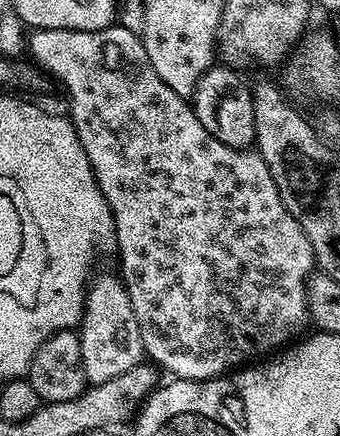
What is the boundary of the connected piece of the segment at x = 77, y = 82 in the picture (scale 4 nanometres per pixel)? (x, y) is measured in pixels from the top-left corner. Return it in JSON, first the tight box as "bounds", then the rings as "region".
{"bounds":[27,26,315,380],"region":[[[110,26],[94,32],[39,28],[28,33],[27,52],[28,55],[33,55],[30,56],[32,63],[36,64],[46,77],[53,79],[54,76],[69,95],[67,115],[72,120],[79,142],[91,162],[95,182],[113,212],[115,249],[117,248],[121,255],[119,275],[131,298],[131,310],[135,310],[139,334],[143,334],[146,357],[158,369],[166,368],[170,377],[179,380],[214,380],[217,376],[226,375],[258,358],[268,357],[284,349],[306,331],[305,327],[310,327],[307,285],[309,277],[315,272],[313,247],[303,226],[293,217],[291,210],[287,210],[279,186],[260,152],[249,148],[232,148],[219,142],[219,138],[215,138],[215,134],[211,134],[211,130],[207,130],[203,127],[203,122],[199,122],[199,118],[193,113],[192,103],[186,97],[175,94],[175,90],[171,90],[171,86],[167,86],[167,82],[163,82],[163,78],[155,74],[140,35],[129,28],[117,27]]]}

